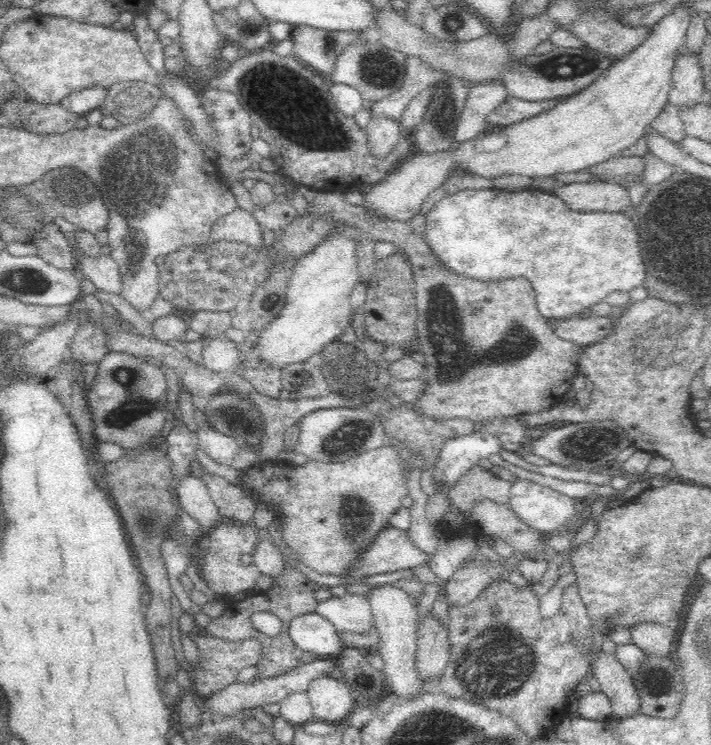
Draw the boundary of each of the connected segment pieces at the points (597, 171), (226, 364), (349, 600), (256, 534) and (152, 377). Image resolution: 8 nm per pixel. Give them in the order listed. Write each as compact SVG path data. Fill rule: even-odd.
M612 156L608 162L600 162L596 166L588 166L588 172L598 178L598 182L610 182L626 188L628 192L644 180L646 172L646 156Z
M220 336L204 346L200 364L208 372L230 372L240 362L238 342L230 336Z
M346 592L344 596L328 598L320 602L314 612L328 618L340 634L364 634L372 628L376 630L370 598L366 594Z
M222 520L220 524L216 524L216 528L212 528L204 540L208 546L204 560L200 560L200 576L204 578L204 582L208 582L208 586L214 592L218 592L220 596L226 596L226 598L236 596L238 592L256 588L256 582L262 574L250 558L252 558L260 538L262 538L260 530L254 524L236 524L236 522L228 522L228 520Z
M110 352L98 364L94 386L86 390L96 442L116 444L126 450L150 448L162 436L168 422L168 388L168 370L164 366L150 364L142 356Z

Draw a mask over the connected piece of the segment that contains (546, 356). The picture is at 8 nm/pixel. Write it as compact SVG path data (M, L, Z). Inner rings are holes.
M338 188L338 190L320 190L318 192L318 198L314 198L310 204L308 204L308 214L310 216L316 216L316 218L328 218L328 220L336 220L338 224L348 224L352 228L358 228L358 236L366 236L368 240L372 242L392 242L396 244L396 248L406 256L406 260L412 264L412 272L414 272L414 282L416 282L416 348L422 352L424 356L424 370L422 370L422 382L424 382L424 388L422 388L422 394L416 398L416 402L412 402L418 410L420 410L420 416L428 416L428 418L434 418L434 422L446 422L446 420L454 420L454 418L466 418L474 424L484 424L484 422L490 422L490 420L496 420L496 418L518 418L522 414L532 414L532 412L540 412L540 410L548 410L556 404L562 404L564 396L568 394L568 390L572 390L572 380L578 376L580 372L580 356L582 356L582 348L576 344L576 342L568 342L568 340L562 340L558 338L554 332L552 332L552 326L548 320L544 320L544 316L540 316L540 312L536 310L536 302L534 302L534 292L532 292L532 286L528 280L522 280L522 278L514 278L514 280L502 280L502 282L492 282L492 284L484 284L484 282L476 282L472 278L466 278L466 276L460 276L448 268L442 266L442 262L432 254L424 234L416 234L412 228L410 228L410 222L398 222L398 220L386 220L386 218L374 218L370 214L364 212L362 206L352 206L350 202L344 200L344 190Z

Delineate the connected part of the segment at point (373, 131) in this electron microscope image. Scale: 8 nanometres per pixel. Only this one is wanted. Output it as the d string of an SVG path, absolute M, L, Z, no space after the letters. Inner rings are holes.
M372 116L364 132L368 134L370 154L382 160L396 148L396 144L400 142L400 136L404 134L398 120L390 120L382 116L376 116L376 118Z

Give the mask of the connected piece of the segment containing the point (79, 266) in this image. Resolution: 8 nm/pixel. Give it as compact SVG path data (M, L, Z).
M74 252L76 258L76 270L80 278L86 274L98 290L120 294L124 290L122 278L120 278L120 266L112 256L98 256L98 258L88 258L82 252Z

